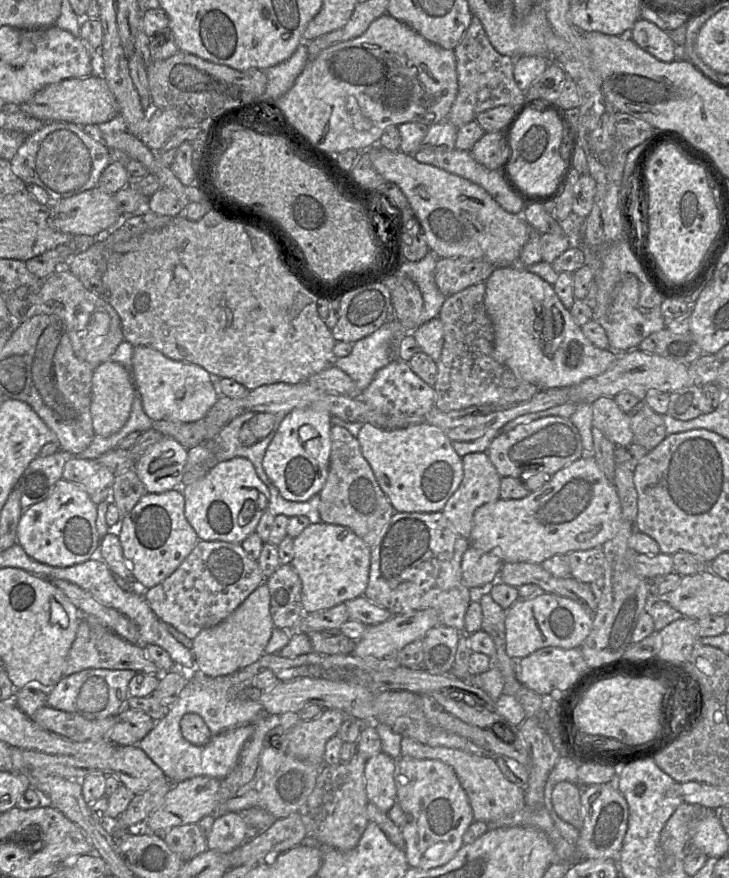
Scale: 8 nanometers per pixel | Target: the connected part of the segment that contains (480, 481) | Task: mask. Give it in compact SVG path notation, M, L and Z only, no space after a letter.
M486 451L466 454L462 457L462 464L462 481L458 489L447 500L442 512L454 531L469 540L474 512L483 504L493 502L499 498L502 477L498 474Z

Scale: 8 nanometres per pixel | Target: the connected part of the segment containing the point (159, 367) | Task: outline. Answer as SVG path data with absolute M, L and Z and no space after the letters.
M144 346L133 348L132 379L140 394L143 410L152 421L188 423L200 420L221 396L212 384L210 373L202 367L169 359L161 352Z

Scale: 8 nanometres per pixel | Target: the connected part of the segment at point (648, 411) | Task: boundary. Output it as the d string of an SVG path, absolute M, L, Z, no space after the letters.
M639 401L627 414L633 433L633 444L651 451L668 435L662 416L644 401Z

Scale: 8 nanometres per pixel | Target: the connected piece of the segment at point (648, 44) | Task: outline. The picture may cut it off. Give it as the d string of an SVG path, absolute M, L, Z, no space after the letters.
M639 18L629 32L629 37L662 62L672 62L676 59L674 42L669 34L648 20Z

